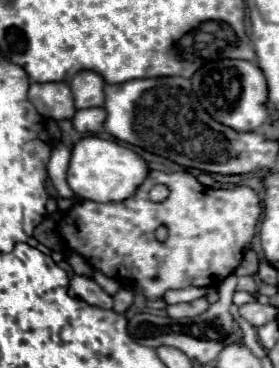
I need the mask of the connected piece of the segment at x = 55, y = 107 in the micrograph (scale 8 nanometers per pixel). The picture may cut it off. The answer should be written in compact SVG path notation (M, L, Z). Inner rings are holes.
M32 83L28 101L32 101L42 117L54 121L72 119L72 113L76 113L72 89L68 83Z

